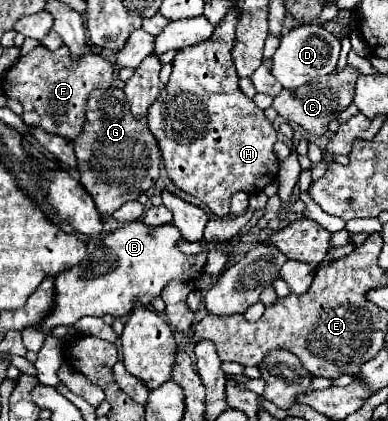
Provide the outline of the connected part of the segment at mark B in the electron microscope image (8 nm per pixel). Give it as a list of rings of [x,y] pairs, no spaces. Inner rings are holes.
[[[133,222],[119,226],[115,232],[107,236],[99,236],[97,244],[87,244],[87,256],[83,258],[81,266],[73,266],[55,276],[55,298],[53,308],[45,316],[39,328],[47,338],[37,354],[34,366],[37,370],[39,383],[57,386],[57,370],[63,364],[63,352],[59,338],[53,338],[51,330],[57,326],[73,326],[83,316],[105,316],[111,314],[115,318],[123,318],[131,312],[131,308],[139,302],[149,306],[149,302],[161,294],[167,282],[191,282],[203,274],[203,266],[207,260],[207,252],[199,256],[187,256],[179,252],[177,242],[181,234],[173,224],[165,224],[159,228],[149,228],[143,222]],[[47,354],[47,356],[43,356]],[[49,370],[49,372],[47,372]]]

